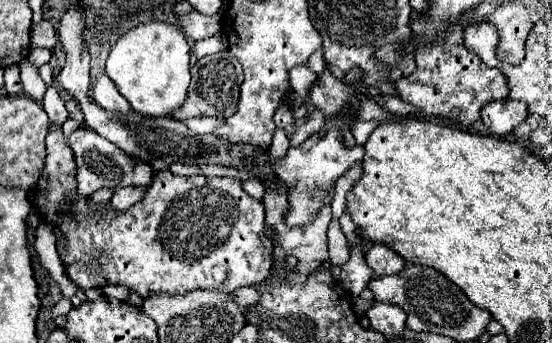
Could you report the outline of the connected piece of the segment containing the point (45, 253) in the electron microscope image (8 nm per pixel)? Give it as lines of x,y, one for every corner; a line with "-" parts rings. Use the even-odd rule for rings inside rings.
41,222
39,228
37,228
35,250
37,250
37,256
39,256
39,264
59,284
61,294
65,298
71,298
77,292
77,286
65,276
63,264
61,264
61,260
57,256
57,248
55,248
55,234
53,234
53,228
47,222

